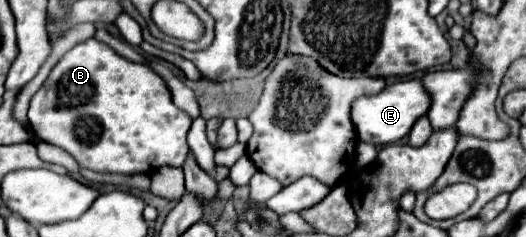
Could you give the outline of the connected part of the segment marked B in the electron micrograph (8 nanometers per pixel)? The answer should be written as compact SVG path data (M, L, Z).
M96 38L76 44L60 58L44 86L34 94L28 110L28 120L40 140L66 150L76 158L82 168L94 172L130 176L150 174L162 166L182 166L186 154L190 152L186 144L186 134L192 120L172 102L172 94L162 76L146 64L136 64L118 56L108 44L102 44Z

